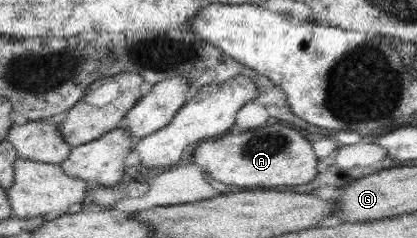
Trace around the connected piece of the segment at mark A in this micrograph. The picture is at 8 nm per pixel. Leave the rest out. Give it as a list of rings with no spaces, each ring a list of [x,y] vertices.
[[[281,124],[265,125],[247,132],[230,131],[221,137],[201,141],[196,147],[192,162],[215,180],[233,186],[259,186],[277,188],[311,182],[317,176],[317,162],[313,142]]]

